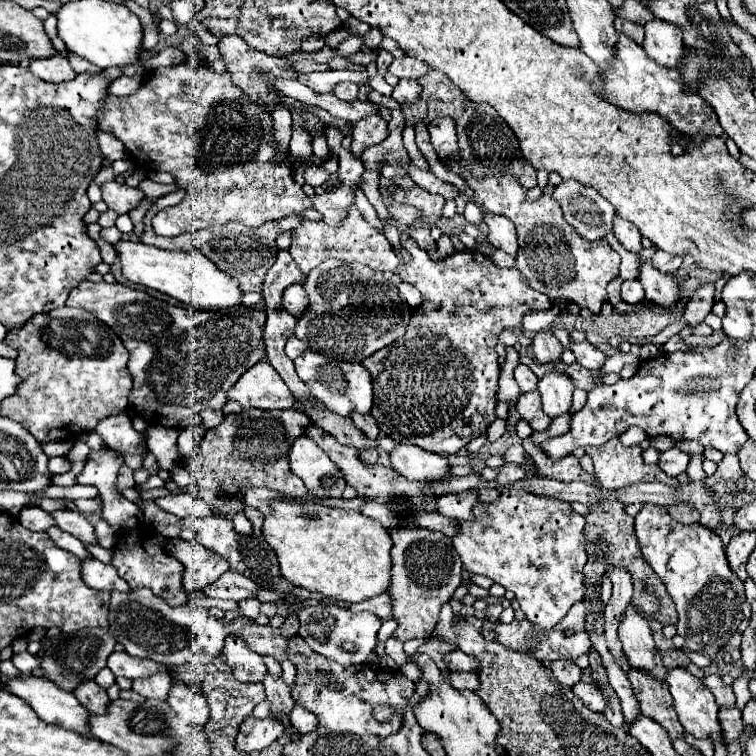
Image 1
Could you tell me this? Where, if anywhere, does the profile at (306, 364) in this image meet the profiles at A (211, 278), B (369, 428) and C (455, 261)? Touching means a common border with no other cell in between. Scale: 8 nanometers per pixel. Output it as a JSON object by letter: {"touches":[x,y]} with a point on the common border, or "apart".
{"A":"apart","B":{"touches":[358,411]},"C":{"touches":[371,385]}}

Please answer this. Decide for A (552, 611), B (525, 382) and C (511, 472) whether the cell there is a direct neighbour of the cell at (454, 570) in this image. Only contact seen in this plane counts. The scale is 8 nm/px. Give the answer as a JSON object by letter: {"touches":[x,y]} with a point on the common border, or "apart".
{"A":{"touches":[457,552]},"B":"apart","C":"apart"}

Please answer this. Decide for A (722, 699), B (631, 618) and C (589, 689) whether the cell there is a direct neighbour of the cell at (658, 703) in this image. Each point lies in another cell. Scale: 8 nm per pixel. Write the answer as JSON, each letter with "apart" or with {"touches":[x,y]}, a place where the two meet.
{"A":"apart","B":{"touches":[648,675]},"C":"apart"}

